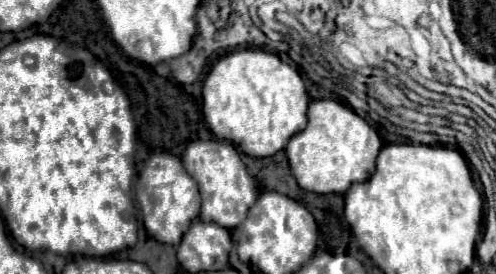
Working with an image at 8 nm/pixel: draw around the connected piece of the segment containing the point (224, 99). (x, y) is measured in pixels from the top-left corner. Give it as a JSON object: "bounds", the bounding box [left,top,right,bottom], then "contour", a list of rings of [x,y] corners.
{"bounds":[202,50,310,158],"contour":[[[238,50],[220,58],[210,70],[208,78],[204,80],[202,100],[204,100],[202,112],[212,134],[218,140],[226,140],[234,144],[240,152],[254,158],[266,158],[280,152],[294,134],[306,128],[306,122],[308,122],[306,110],[308,110],[310,98],[306,94],[306,88],[298,70],[282,62],[276,54],[264,52],[264,50]]]}

